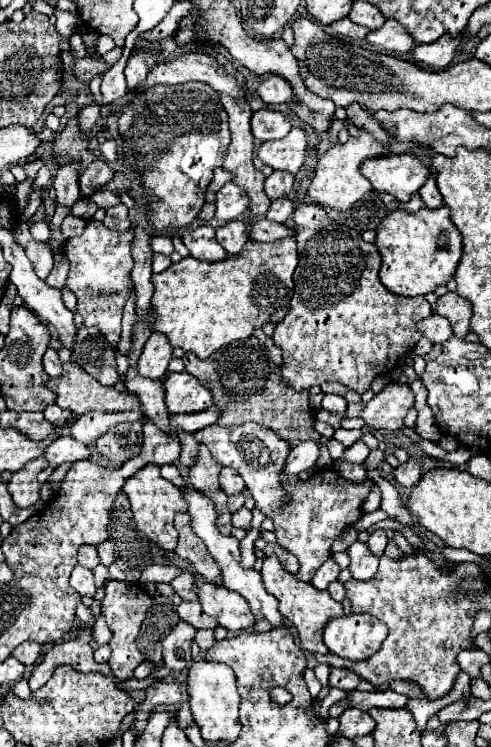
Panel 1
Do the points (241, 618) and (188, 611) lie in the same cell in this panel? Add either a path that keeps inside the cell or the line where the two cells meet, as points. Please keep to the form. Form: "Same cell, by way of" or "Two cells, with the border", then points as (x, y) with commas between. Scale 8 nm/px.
Two cells, with the border (198, 601), (200, 601), (202, 610), (206, 614), (208, 614), (208, 616), (215, 618), (218, 621), (219, 625)

